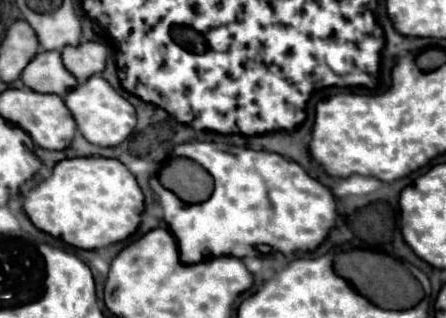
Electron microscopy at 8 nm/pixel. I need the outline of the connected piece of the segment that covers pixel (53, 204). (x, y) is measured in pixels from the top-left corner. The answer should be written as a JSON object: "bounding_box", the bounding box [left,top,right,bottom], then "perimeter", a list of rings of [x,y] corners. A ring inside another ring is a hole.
{"bounding_box":[23,157,145,249],"perimeter":[[[77,157],[55,165],[49,179],[35,185],[23,203],[31,223],[79,249],[101,249],[131,237],[145,211],[145,195],[135,175],[117,159]]]}

